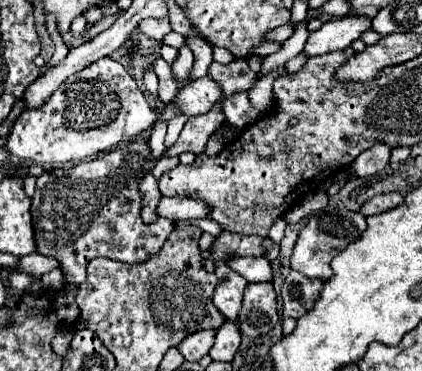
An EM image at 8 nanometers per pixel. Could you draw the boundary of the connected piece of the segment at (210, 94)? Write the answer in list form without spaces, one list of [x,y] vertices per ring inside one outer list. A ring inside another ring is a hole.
[[[207,76],[205,78],[197,78],[191,84],[183,86],[175,98],[175,102],[169,102],[165,106],[163,118],[169,120],[171,116],[175,116],[177,112],[183,112],[187,116],[197,116],[203,114],[207,110],[213,108],[213,104],[221,98],[221,88],[211,82]]]

